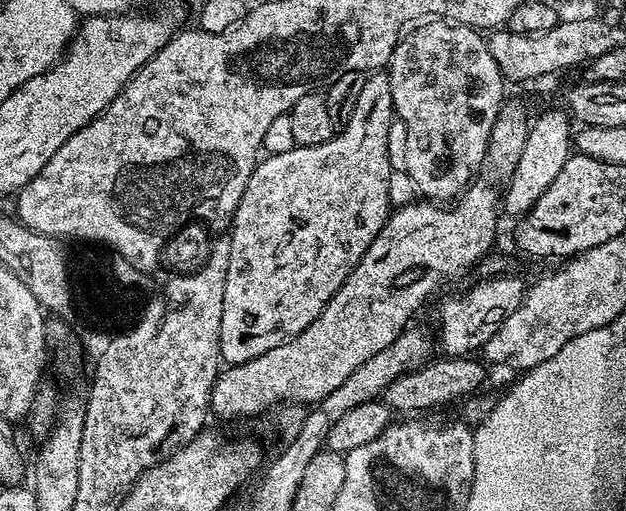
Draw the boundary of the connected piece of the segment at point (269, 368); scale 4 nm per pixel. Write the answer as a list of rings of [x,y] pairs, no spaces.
[[[479,179],[468,185],[450,207],[426,199],[415,199],[408,205],[398,206],[365,251],[361,263],[353,267],[321,315],[317,315],[317,319],[309,323],[305,331],[273,347],[273,351],[265,351],[265,355],[257,355],[257,359],[249,363],[229,365],[220,372],[211,388],[210,412],[219,417],[249,417],[253,413],[263,412],[274,401],[318,403],[325,399],[325,395],[337,391],[337,387],[341,387],[341,383],[345,383],[345,379],[349,379],[349,375],[353,375],[353,371],[357,371],[365,359],[373,359],[377,351],[385,351],[393,339],[402,335],[403,330],[412,324],[411,316],[426,303],[427,296],[446,277],[455,277],[465,272],[470,265],[478,266],[492,252],[495,209],[497,213],[500,205],[501,197],[497,189],[495,193],[493,186]]]

